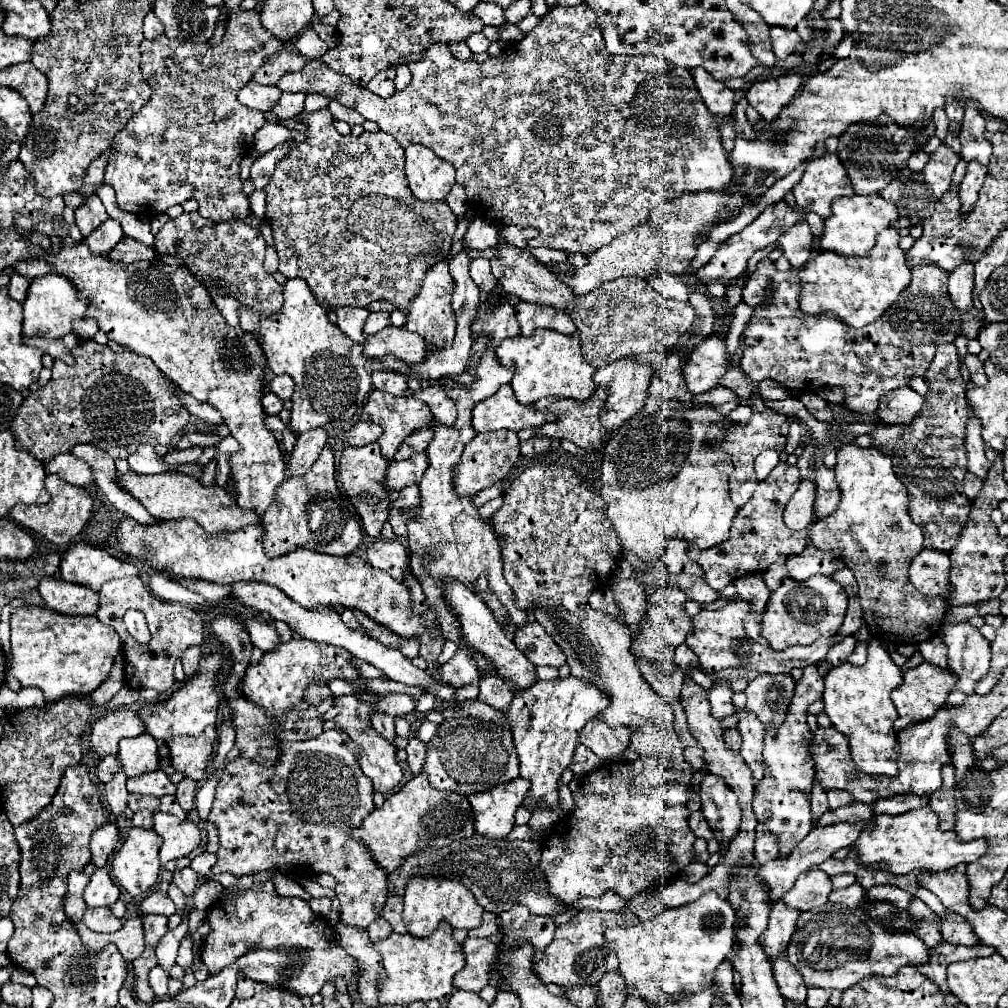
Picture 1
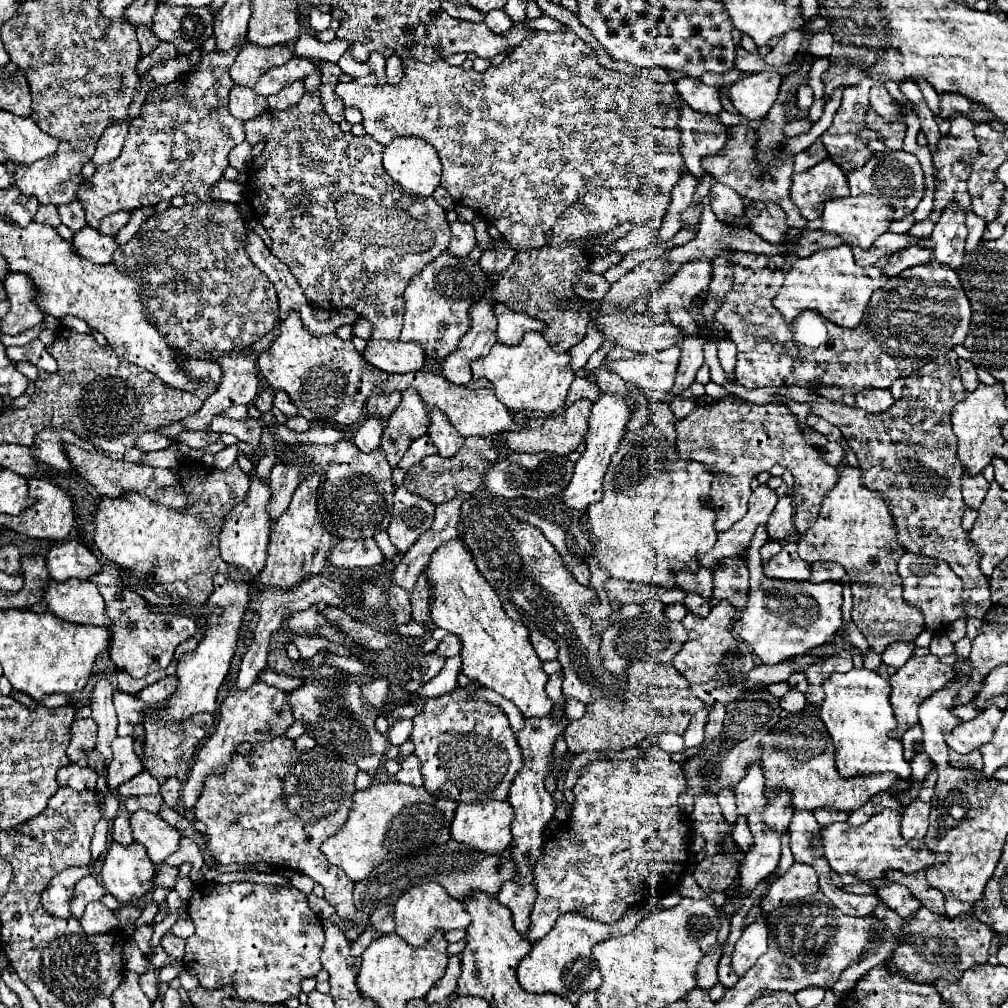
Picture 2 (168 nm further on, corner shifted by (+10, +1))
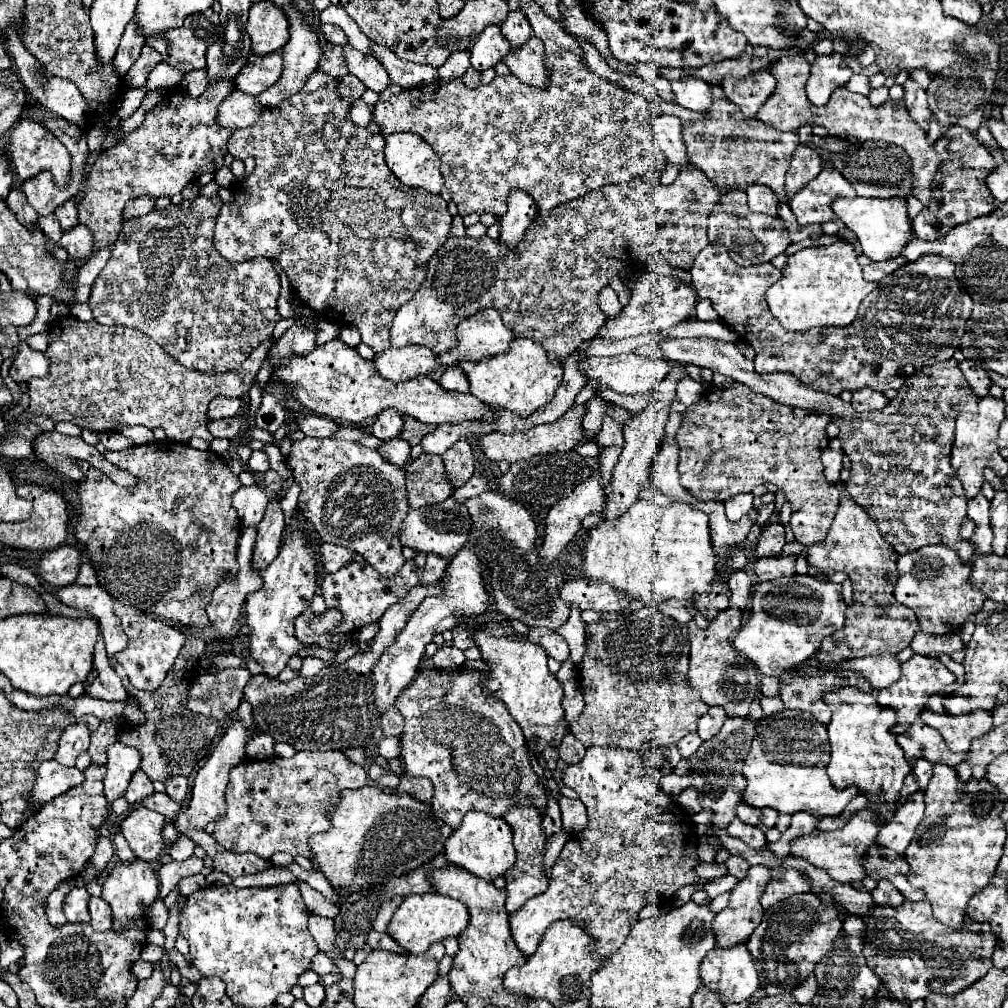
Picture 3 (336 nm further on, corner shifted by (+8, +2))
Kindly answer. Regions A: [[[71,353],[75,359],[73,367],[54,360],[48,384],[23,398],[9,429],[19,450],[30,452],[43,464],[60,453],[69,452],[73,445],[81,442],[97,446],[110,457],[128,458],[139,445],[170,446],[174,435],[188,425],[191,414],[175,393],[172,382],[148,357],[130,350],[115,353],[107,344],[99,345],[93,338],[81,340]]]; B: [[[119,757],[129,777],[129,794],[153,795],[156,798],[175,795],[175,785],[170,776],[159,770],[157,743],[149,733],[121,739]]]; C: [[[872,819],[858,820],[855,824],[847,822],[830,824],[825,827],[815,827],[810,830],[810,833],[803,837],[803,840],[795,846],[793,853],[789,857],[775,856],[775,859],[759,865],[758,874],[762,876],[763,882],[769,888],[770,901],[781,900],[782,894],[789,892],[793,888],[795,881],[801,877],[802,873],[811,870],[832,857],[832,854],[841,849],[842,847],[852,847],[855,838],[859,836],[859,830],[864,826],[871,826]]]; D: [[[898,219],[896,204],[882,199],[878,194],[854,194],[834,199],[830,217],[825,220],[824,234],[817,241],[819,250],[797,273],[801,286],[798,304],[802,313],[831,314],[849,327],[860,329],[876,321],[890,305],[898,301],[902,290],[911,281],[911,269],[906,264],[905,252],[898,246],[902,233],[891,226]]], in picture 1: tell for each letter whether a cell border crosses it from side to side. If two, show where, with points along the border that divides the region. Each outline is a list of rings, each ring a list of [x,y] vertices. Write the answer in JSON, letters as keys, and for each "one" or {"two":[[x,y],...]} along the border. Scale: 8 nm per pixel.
{"A":"one","B":{"two":[[158,770],[152,770],[129,778]]},"C":"one","D":{"two":[[891,226],[884,229],[876,237],[872,249],[862,255],[818,251]]}}

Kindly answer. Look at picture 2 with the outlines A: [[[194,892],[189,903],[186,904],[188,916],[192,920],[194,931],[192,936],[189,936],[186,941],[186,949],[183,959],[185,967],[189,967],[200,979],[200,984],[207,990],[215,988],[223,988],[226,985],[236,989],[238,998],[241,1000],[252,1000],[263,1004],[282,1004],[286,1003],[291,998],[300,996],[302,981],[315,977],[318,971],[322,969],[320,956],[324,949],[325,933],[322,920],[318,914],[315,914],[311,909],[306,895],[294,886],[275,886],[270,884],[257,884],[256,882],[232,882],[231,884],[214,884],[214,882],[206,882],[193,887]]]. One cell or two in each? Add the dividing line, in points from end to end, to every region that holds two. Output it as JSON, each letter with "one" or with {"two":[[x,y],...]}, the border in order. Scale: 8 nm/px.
{"A":"one"}

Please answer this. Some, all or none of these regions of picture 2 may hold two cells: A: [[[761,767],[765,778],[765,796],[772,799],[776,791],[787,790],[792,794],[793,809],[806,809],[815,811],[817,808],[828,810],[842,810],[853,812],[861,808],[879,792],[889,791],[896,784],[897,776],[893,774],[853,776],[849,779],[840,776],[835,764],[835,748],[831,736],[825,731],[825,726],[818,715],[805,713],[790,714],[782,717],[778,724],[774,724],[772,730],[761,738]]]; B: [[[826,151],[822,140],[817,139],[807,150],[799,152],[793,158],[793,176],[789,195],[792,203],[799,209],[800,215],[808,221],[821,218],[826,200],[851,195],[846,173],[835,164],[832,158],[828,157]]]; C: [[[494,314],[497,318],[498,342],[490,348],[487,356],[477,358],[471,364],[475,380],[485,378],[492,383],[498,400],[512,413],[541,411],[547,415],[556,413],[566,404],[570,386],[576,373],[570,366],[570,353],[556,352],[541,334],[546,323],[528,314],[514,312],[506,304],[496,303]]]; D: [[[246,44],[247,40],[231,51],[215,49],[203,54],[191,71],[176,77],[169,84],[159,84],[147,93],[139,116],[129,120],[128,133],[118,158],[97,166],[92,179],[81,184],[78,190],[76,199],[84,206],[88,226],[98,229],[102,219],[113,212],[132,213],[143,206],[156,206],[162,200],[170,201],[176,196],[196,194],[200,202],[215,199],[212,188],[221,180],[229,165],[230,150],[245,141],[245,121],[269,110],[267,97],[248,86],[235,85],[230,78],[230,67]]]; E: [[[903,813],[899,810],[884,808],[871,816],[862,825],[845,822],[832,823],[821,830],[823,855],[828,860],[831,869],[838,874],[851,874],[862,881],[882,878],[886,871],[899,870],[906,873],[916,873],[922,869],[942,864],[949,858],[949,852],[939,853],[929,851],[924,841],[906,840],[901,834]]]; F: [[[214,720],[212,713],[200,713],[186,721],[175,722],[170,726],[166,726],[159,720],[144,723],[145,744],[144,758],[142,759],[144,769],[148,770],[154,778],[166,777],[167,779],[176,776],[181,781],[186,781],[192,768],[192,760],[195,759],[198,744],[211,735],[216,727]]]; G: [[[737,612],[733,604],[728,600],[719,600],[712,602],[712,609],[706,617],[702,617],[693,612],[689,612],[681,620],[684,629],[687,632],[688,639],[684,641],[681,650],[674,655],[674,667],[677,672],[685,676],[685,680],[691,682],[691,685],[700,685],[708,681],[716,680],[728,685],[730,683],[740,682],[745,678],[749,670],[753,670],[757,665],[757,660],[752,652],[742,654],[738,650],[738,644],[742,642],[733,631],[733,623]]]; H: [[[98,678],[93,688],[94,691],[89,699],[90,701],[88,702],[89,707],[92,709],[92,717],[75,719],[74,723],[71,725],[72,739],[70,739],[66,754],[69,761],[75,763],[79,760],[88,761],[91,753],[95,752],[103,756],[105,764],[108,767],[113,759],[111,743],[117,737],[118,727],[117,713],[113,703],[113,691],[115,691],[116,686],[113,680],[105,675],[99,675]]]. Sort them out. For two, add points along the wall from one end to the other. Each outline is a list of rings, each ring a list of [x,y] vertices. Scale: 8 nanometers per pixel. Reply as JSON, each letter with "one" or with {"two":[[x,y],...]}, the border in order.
{"A":"one","B":{"two":[[827,157],[803,171],[793,173]]},"C":{"two":[[540,333],[534,329],[529,330],[514,345],[498,342]]},"D":{"two":[[235,85],[229,90],[227,108],[234,116],[245,120]]},"E":"one","F":"one","G":"one","H":{"two":[[91,718],[96,722],[97,728],[94,751]]}}

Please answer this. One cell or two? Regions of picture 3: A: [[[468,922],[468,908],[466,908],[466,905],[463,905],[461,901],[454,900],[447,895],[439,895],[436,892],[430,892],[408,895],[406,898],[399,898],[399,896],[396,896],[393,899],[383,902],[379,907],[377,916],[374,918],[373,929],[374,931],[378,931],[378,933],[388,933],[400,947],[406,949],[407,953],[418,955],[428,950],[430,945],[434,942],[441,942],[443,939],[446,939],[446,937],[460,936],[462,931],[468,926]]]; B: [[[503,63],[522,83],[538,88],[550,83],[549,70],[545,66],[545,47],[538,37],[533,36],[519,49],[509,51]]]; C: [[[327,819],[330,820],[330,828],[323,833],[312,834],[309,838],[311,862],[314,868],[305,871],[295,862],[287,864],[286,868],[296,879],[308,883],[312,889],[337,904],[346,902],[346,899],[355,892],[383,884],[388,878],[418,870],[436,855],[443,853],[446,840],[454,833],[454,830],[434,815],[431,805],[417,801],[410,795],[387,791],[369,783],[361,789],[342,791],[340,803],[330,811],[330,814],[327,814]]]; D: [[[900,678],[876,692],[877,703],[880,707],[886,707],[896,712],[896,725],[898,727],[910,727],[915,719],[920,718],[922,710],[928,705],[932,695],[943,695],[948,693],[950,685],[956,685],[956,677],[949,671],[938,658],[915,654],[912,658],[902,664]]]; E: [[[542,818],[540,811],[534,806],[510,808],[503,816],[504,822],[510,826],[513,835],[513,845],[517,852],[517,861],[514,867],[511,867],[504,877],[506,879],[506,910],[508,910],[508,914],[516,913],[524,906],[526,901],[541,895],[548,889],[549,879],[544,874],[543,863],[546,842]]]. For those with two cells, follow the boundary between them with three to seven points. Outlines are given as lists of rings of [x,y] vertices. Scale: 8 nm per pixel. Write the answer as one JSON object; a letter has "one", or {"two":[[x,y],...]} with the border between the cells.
{"A":{"two":[[403,898],[391,916],[387,932]]},"B":"one","C":{"two":[[314,868],[320,871],[336,891],[339,896],[339,903]]},"D":"one","E":"one"}

